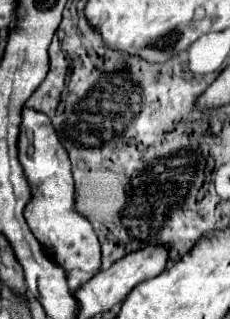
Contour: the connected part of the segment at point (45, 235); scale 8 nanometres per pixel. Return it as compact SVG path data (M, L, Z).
M28 107L22 109L18 159L22 161L26 179L30 181L30 193L34 193L34 201L30 201L30 209L26 209L26 221L30 229L34 229L34 235L38 235L40 241L46 241L46 245L50 245L54 261L58 261L58 265L62 265L66 273L80 269L94 275L96 271L100 271L100 241L92 223L74 207L74 179L66 149L62 149L62 143L58 141L50 119L44 113L38 113Z

